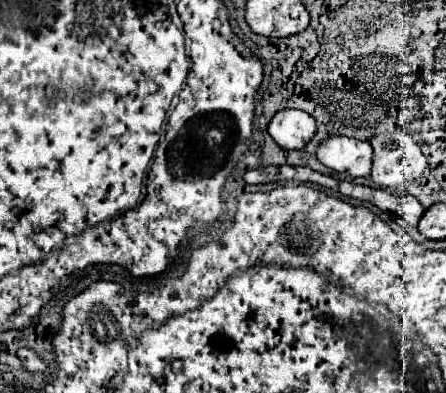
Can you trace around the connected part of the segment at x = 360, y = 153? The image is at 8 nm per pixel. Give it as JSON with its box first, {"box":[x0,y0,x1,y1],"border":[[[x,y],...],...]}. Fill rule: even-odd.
{"box":[316,136,372,178],"border":[[[332,136],[320,144],[316,154],[324,166],[352,178],[364,178],[372,172],[372,146],[366,140]]]}

